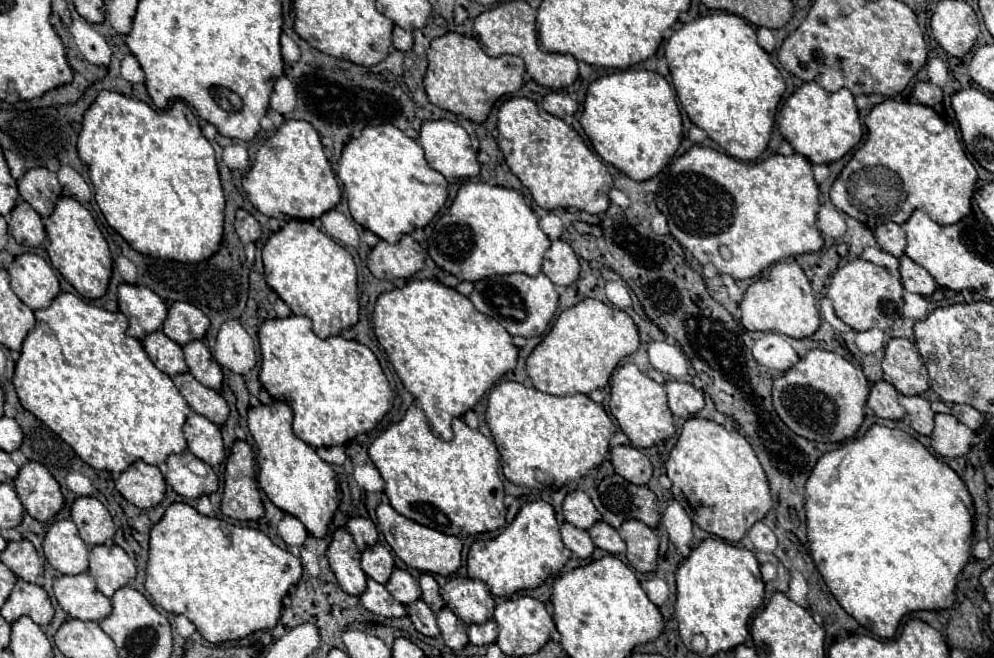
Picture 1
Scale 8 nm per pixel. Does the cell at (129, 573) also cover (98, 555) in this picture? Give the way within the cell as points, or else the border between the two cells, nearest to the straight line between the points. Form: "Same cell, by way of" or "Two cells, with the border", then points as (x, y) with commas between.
Same cell, by way of (115, 566)

